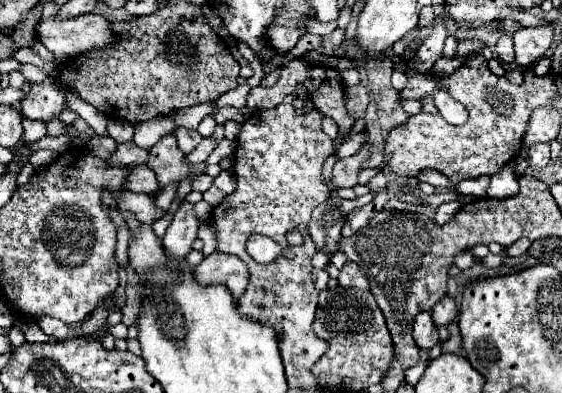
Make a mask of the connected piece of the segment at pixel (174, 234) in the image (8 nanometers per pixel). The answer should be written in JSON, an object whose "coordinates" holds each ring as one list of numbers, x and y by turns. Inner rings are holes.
{"coordinates":[[183,201,163,237,163,245,171,261,183,261,187,257,187,253,191,251,191,243,197,239,197,229,199,217,195,213,195,205]]}

